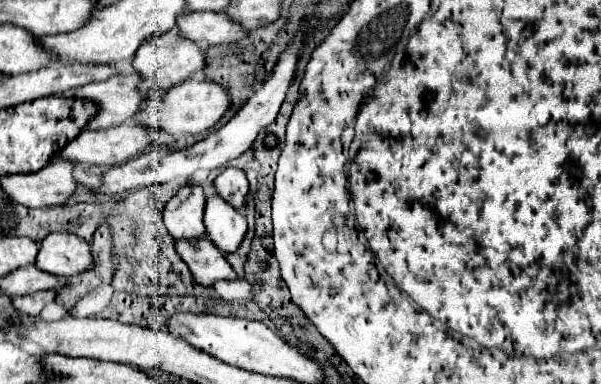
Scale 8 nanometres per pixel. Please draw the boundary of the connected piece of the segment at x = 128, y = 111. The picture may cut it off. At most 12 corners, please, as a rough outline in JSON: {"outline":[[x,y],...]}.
{"outline":[[118,74],[76,88],[98,106],[84,128],[128,122],[146,98],[138,74]]}

